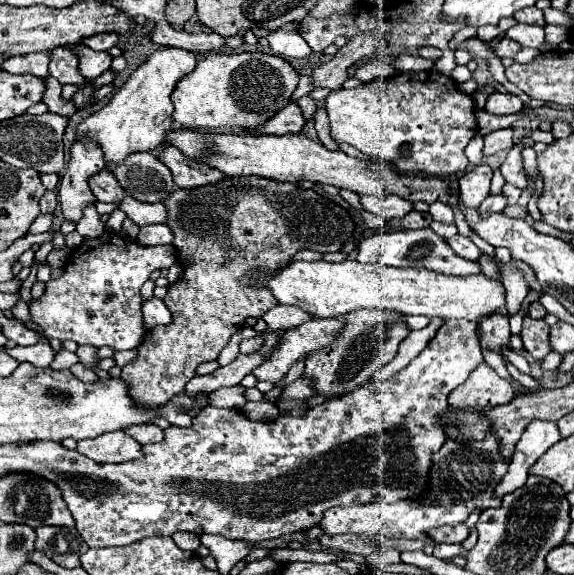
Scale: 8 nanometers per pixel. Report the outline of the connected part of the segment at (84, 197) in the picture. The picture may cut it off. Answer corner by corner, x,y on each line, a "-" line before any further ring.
88,139
74,141
72,159
58,187
58,201
64,221
78,223
84,215
84,209
96,201
92,189
88,187
88,179
102,169
104,153
100,151
100,147

